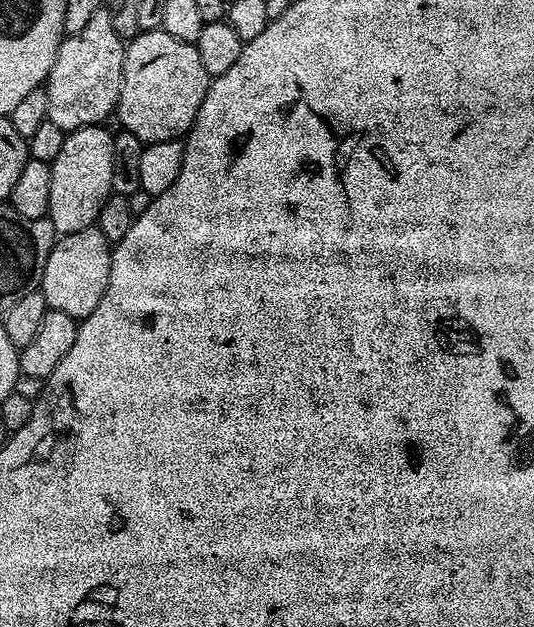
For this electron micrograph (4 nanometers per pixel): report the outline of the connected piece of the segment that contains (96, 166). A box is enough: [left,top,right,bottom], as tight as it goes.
[47,125,116,235]

